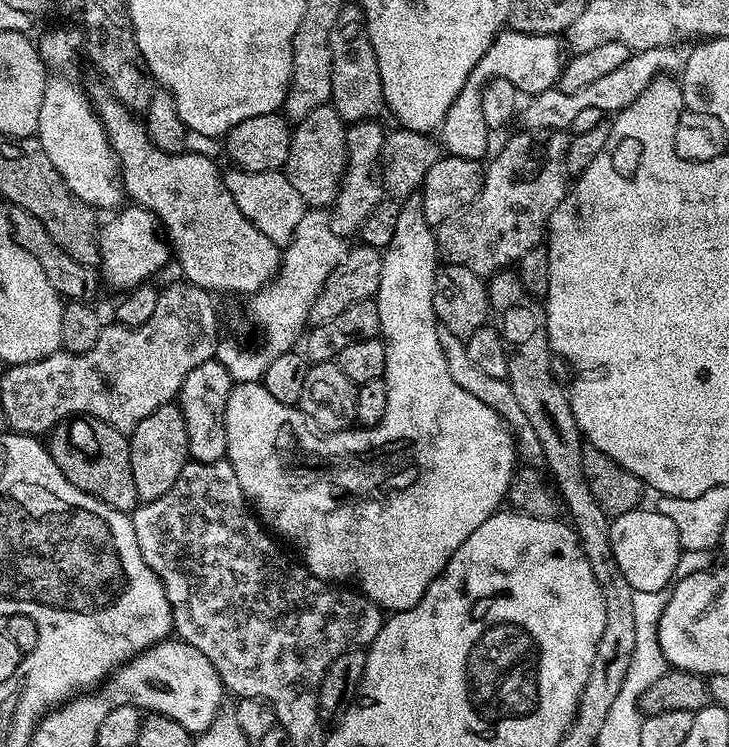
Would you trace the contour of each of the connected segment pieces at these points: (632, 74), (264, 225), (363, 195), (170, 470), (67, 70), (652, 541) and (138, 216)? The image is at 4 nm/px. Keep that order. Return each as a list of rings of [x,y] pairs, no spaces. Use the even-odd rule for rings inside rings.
[[[675,47],[655,48],[654,50],[642,50],[633,52],[618,66],[618,70],[611,71],[603,78],[598,78],[590,86],[578,90],[575,94],[562,94],[559,86],[552,87],[542,93],[533,95],[528,105],[521,107],[518,112],[518,120],[521,120],[523,127],[528,130],[547,130],[549,132],[564,132],[571,129],[574,117],[581,110],[598,110],[601,114],[615,114],[621,112],[646,86],[650,86],[652,80],[657,79],[661,74],[672,74],[672,71],[679,69],[682,64],[682,56],[679,56]]]
[[[235,166],[223,173],[226,190],[230,190],[230,198],[238,202],[238,210],[254,225],[270,242],[277,246],[287,246],[294,238],[294,230],[298,230],[298,222],[302,222],[302,214],[306,205],[298,190],[290,186],[288,177],[283,171],[278,172],[244,172]]]
[[[359,120],[357,124],[348,124],[346,127],[348,165],[344,167],[344,177],[336,200],[330,205],[332,228],[339,236],[355,237],[362,222],[366,222],[366,214],[370,214],[370,210],[374,210],[374,206],[378,206],[378,202],[385,199],[386,193],[378,175],[378,161],[385,135],[386,128],[376,120]]]
[[[179,403],[158,406],[154,414],[142,418],[142,422],[138,422],[138,426],[128,436],[128,445],[130,471],[134,473],[134,490],[138,490],[138,501],[147,502],[162,498],[162,494],[166,494],[166,490],[170,490],[170,486],[178,482],[178,474],[182,474],[184,465],[190,460],[186,422],[180,413]]]
[[[79,27],[52,28],[38,36],[40,57],[44,59],[49,77],[42,94],[42,110],[38,114],[36,136],[42,150],[46,150],[46,158],[54,162],[54,170],[62,174],[62,182],[66,182],[77,200],[89,208],[112,210],[121,203],[120,196],[122,200],[116,155],[104,133],[104,123],[92,109],[92,101],[85,85],[76,81],[80,76],[80,68],[76,63],[80,56],[82,60],[85,44],[86,37]]]
[[[641,506],[630,510],[612,520],[616,528],[610,525],[610,540],[616,540],[614,558],[620,556],[618,564],[624,564],[622,572],[628,572],[626,582],[632,580],[630,586],[636,584],[633,589],[639,594],[663,593],[673,583],[672,575],[680,556],[680,554],[668,552],[668,542],[678,542],[678,530],[674,530],[674,522],[670,522],[666,514],[657,512],[651,507],[648,508]],[[652,524],[668,524],[668,540],[660,540],[660,532],[652,532]]]
[[[129,203],[128,208],[121,207],[119,210],[113,211],[108,221],[103,221],[102,227],[99,229],[100,238],[100,262],[98,271],[102,277],[103,283],[108,284],[112,288],[128,288],[124,290],[135,290],[141,284],[151,281],[155,272],[160,272],[167,266],[168,260],[170,264],[170,245],[162,235],[161,229],[158,227],[156,215],[150,210],[146,210],[140,204]]]

